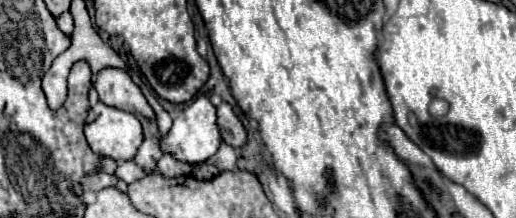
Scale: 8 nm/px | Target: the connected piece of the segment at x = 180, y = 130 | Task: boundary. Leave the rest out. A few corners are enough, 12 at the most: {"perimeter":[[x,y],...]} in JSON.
{"perimeter":[[198,95],[160,139],[164,155],[200,165],[218,151],[216,107]]}

